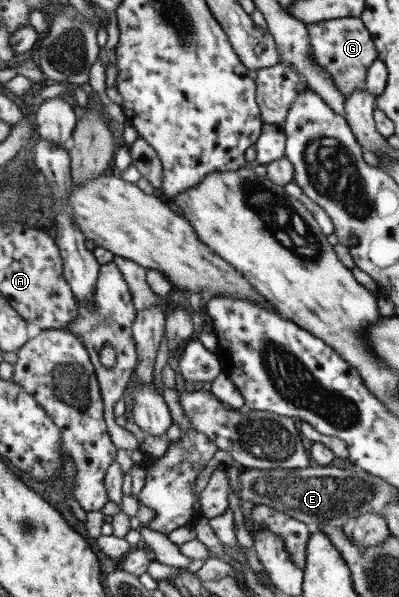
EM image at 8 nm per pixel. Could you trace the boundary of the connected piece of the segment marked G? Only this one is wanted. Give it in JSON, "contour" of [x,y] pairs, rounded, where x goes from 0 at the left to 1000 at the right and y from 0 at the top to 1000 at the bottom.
{"contour":[[[842,28],[777,39],[769,44],[782,67],[782,95],[794,111],[825,121],[842,149],[870,164],[885,151],[912,151],[917,114],[945,101],[937,65],[900,28]]]}

